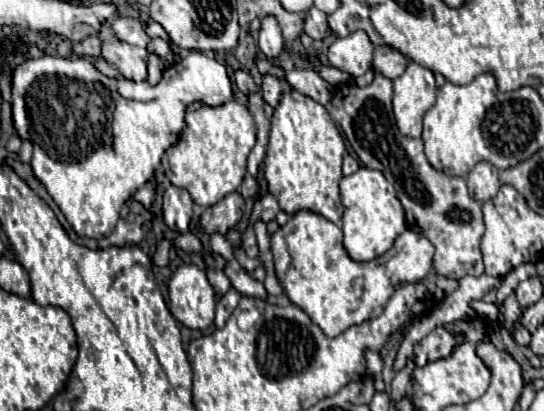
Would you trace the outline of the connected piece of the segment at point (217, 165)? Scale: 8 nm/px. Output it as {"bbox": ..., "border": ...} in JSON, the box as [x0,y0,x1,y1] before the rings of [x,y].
{"bbox":[161,99,257,207],"border":[[[235,99],[217,107],[201,105],[197,111],[185,115],[185,123],[187,129],[181,133],[179,143],[165,151],[161,163],[175,187],[187,189],[197,205],[209,207],[241,187],[247,171],[247,157],[255,147],[257,127],[247,105]]]}

